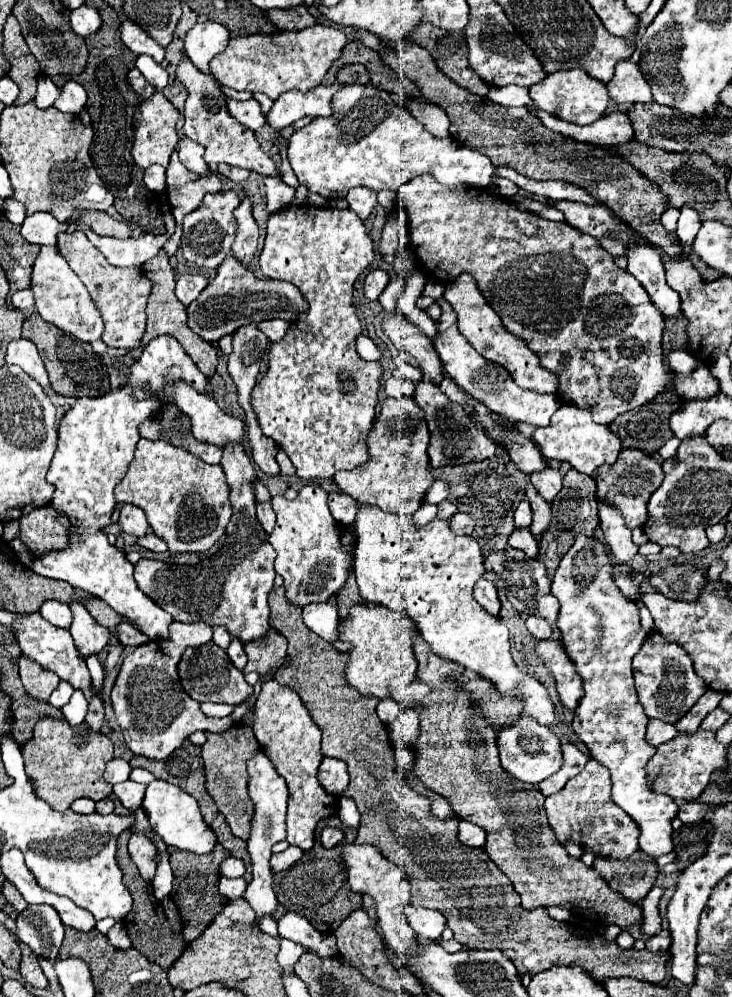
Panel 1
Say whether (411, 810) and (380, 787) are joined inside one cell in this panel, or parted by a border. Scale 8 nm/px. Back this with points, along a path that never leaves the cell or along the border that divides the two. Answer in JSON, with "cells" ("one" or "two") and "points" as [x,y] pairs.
{"cells":"one","points":[[395,797]]}

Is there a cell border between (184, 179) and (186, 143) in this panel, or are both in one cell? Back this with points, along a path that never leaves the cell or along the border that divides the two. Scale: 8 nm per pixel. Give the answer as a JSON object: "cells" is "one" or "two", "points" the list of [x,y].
{"cells":"two","points":[[177,150],[181,162],[189,170],[192,170],[194,173],[206,176],[208,175],[208,169]]}

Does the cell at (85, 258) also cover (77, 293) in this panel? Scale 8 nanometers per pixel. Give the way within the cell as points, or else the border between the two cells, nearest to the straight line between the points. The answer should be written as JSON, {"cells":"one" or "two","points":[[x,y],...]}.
{"cells":"two","points":[[56,246],[59,249],[59,254],[65,258],[71,270],[85,284],[95,306],[97,306],[101,313],[104,322],[102,339]]}

